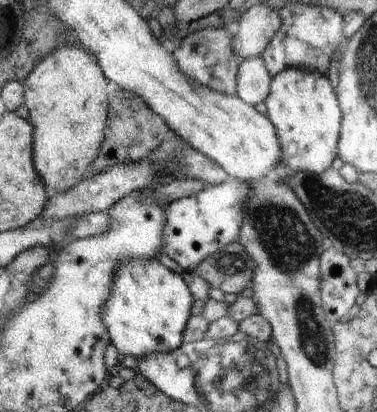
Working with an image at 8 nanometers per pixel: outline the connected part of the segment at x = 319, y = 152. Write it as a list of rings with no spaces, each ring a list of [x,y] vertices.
[[[288,67],[271,79],[268,97],[263,101],[269,121],[280,143],[280,162],[293,173],[324,173],[338,157],[341,109],[336,92],[326,75],[310,69]]]

